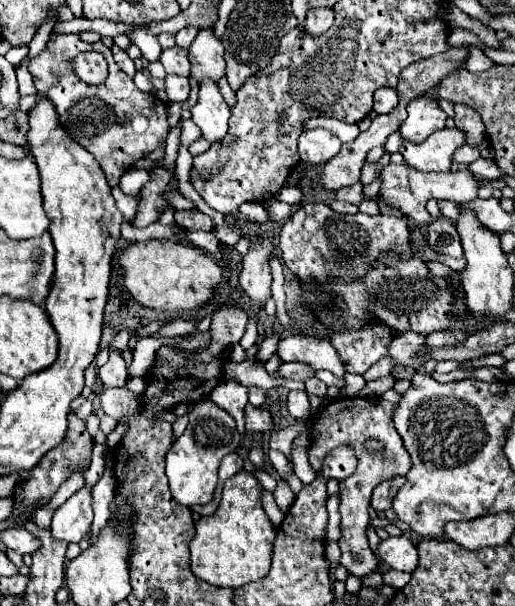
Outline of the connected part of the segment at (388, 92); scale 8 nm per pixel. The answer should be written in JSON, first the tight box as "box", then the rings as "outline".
{"box":[374,88,398,114],"outline":[[[378,88],[374,94],[374,112],[376,114],[386,114],[398,104],[396,90],[392,88]]]}

